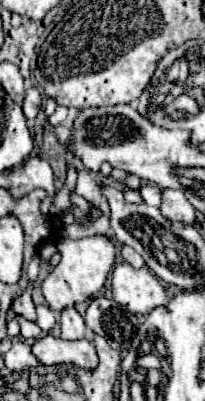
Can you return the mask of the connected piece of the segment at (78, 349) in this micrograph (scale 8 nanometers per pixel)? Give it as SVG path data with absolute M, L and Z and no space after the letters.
M48 334L32 344L32 354L38 358L40 364L66 362L66 364L76 364L78 368L94 368L94 364L98 364L96 348L90 344L88 338L70 342Z

